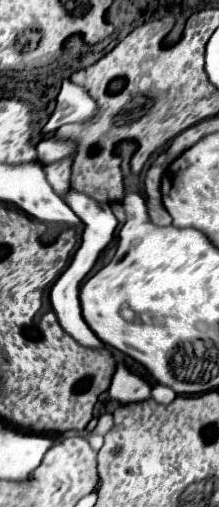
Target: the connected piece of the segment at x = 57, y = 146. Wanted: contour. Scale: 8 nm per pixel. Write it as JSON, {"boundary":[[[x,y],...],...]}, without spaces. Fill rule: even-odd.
{"boundary":[[[47,137],[37,145],[37,155],[39,155],[39,161],[43,163],[55,163],[63,157],[73,157],[73,153],[75,153],[73,141],[59,141],[59,139]]]}

